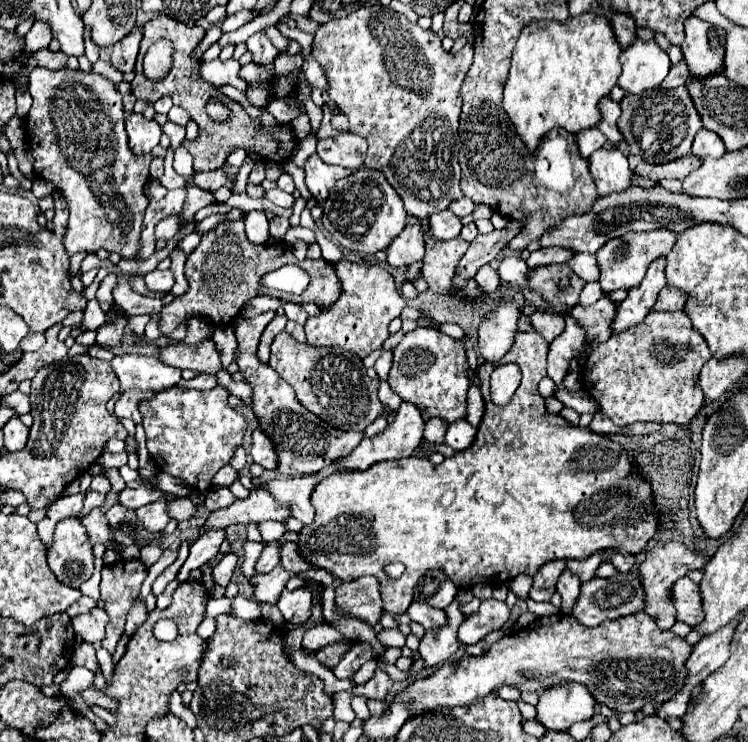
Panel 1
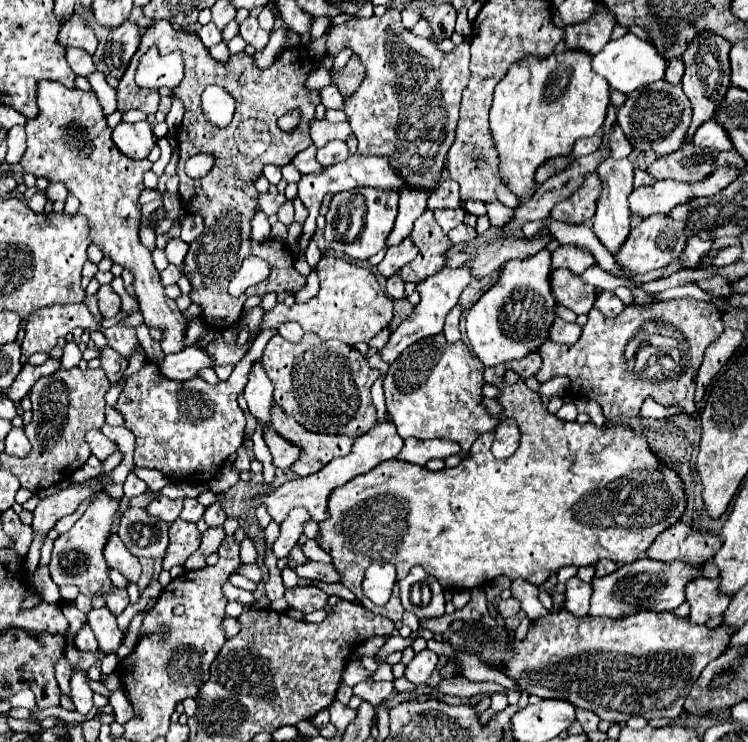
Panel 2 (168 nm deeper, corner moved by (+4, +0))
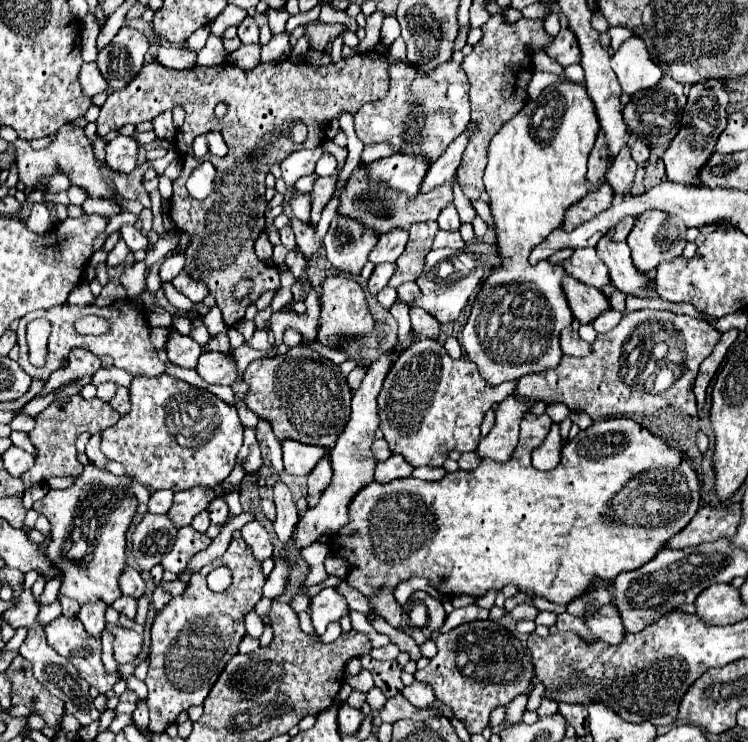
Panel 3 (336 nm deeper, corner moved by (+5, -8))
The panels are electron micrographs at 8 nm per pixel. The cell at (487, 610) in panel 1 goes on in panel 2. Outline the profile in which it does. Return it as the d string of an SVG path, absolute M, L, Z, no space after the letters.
M509 598L509 600L501 600L499 602L499 612L509 618L509 616L515 616L517 612L521 610L521 602L517 598Z

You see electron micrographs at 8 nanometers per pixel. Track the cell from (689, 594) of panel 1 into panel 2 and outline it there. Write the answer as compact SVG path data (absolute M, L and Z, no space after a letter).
M695 578L687 584L685 594L691 606L689 618L693 624L705 624L711 616L721 616L731 602L729 594L719 592L719 578Z

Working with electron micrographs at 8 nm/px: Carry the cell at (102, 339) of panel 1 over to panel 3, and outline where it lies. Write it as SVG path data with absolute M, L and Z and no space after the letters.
M120 384L116 386L116 394L110 400L110 406L120 414L126 414L130 410L130 400L128 400L128 388L126 386L120 386Z

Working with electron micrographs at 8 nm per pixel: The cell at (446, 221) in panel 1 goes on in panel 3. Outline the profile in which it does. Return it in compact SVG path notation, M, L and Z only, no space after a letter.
M452 204L440 212L438 224L440 224L440 230L444 230L444 232L454 232L460 228L460 216Z

